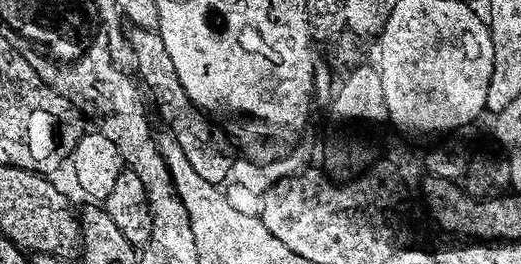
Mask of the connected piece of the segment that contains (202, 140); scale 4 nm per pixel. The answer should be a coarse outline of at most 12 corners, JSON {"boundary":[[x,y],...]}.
{"boundary":[[130,28],[132,64],[187,163],[230,180],[239,150],[183,91],[156,28]]}

